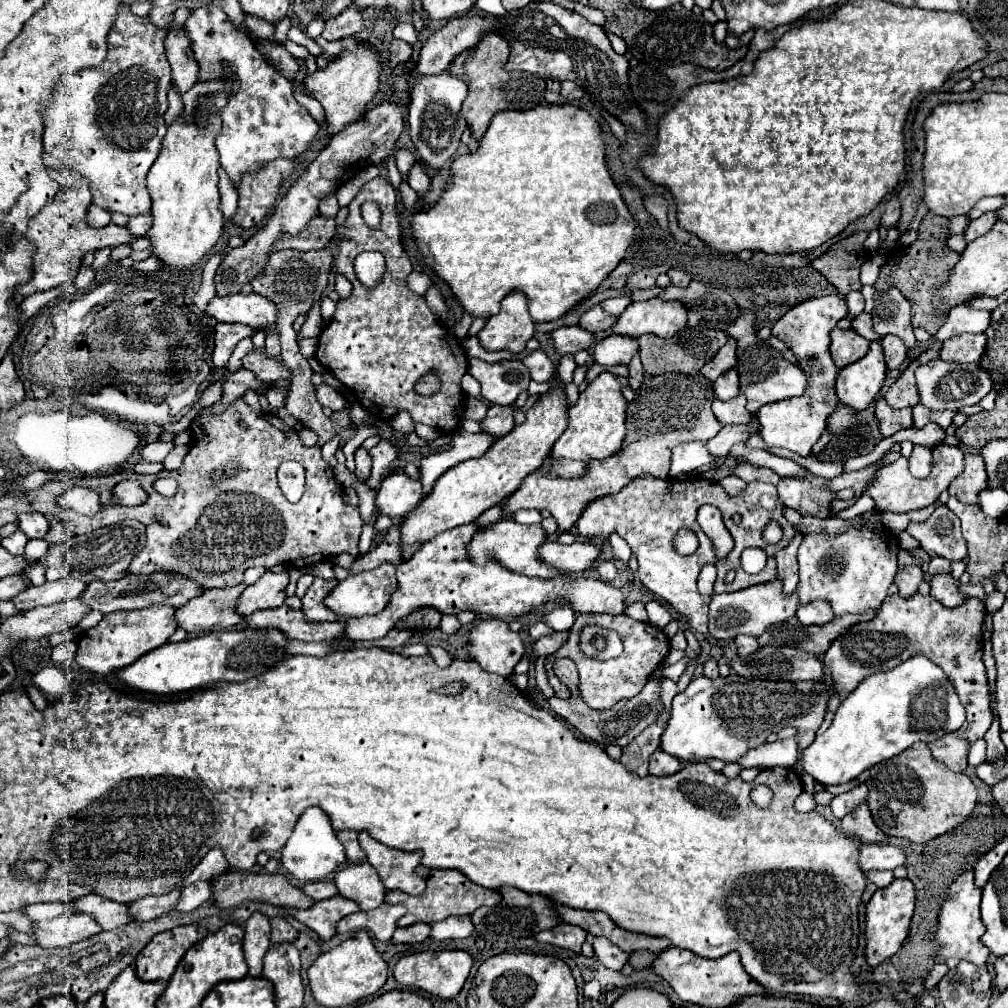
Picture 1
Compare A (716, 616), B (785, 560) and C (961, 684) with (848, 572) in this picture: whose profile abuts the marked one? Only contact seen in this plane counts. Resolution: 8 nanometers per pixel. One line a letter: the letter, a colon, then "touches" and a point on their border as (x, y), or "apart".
A: touches (797, 597)
B: touches (798, 563)
C: touches (882, 602)

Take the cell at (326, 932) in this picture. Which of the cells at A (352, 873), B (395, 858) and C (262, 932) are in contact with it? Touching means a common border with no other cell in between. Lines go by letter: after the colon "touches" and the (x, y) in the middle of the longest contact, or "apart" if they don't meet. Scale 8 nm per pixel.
A: touches (351, 900)
B: apart
C: apart

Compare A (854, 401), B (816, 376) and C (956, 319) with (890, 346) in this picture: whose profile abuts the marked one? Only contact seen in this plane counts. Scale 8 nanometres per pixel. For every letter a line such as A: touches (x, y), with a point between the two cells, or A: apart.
A: touches (884, 355)
B: apart
C: apart

